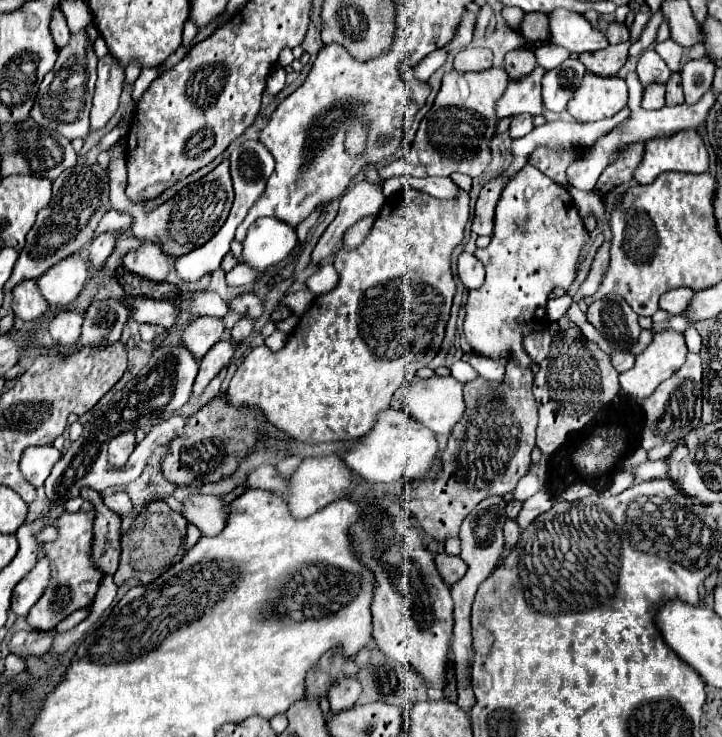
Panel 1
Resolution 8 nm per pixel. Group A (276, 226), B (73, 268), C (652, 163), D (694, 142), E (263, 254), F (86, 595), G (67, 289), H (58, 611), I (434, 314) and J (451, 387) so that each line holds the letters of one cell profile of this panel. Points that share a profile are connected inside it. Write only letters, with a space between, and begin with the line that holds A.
A E
B G
C D
F H
I
J

